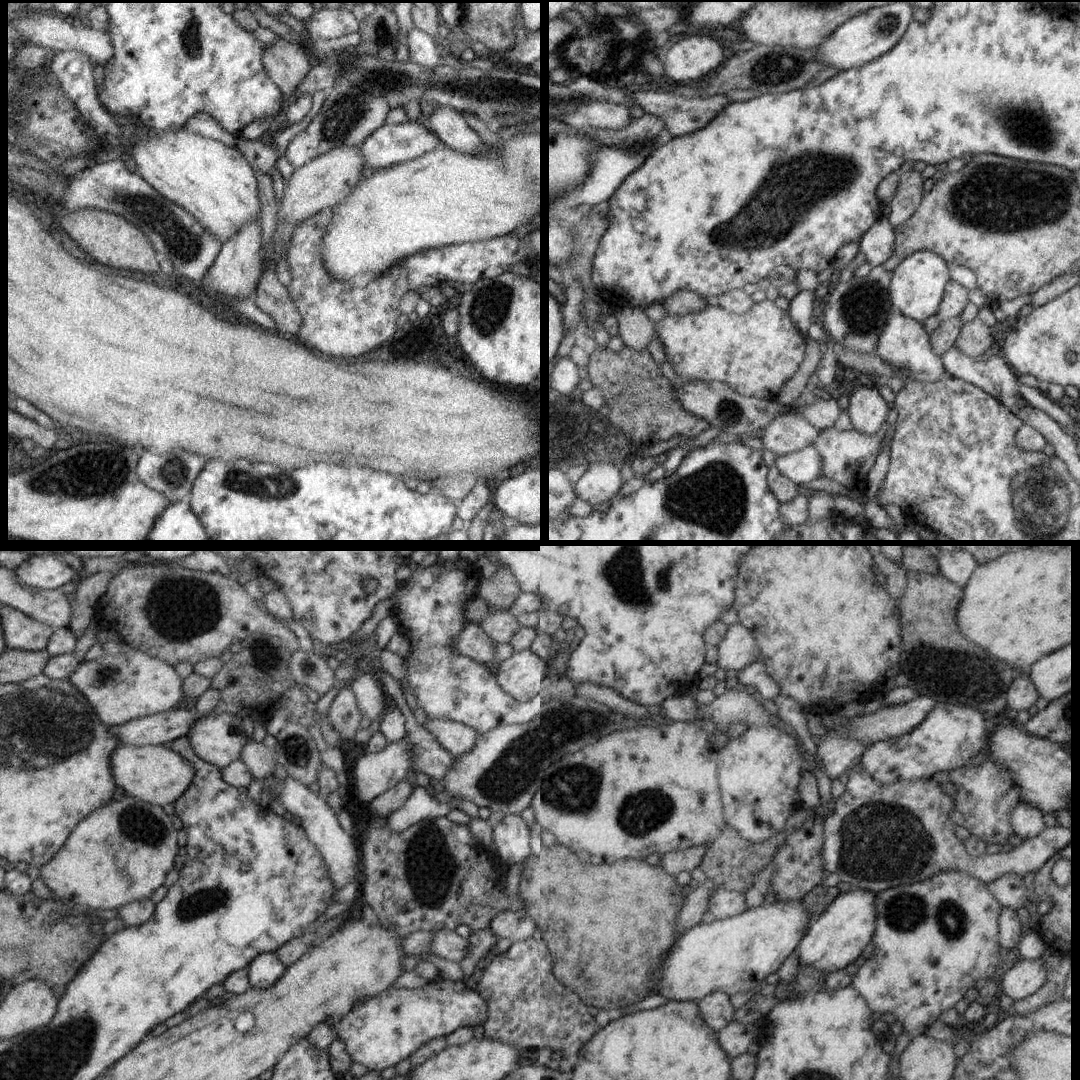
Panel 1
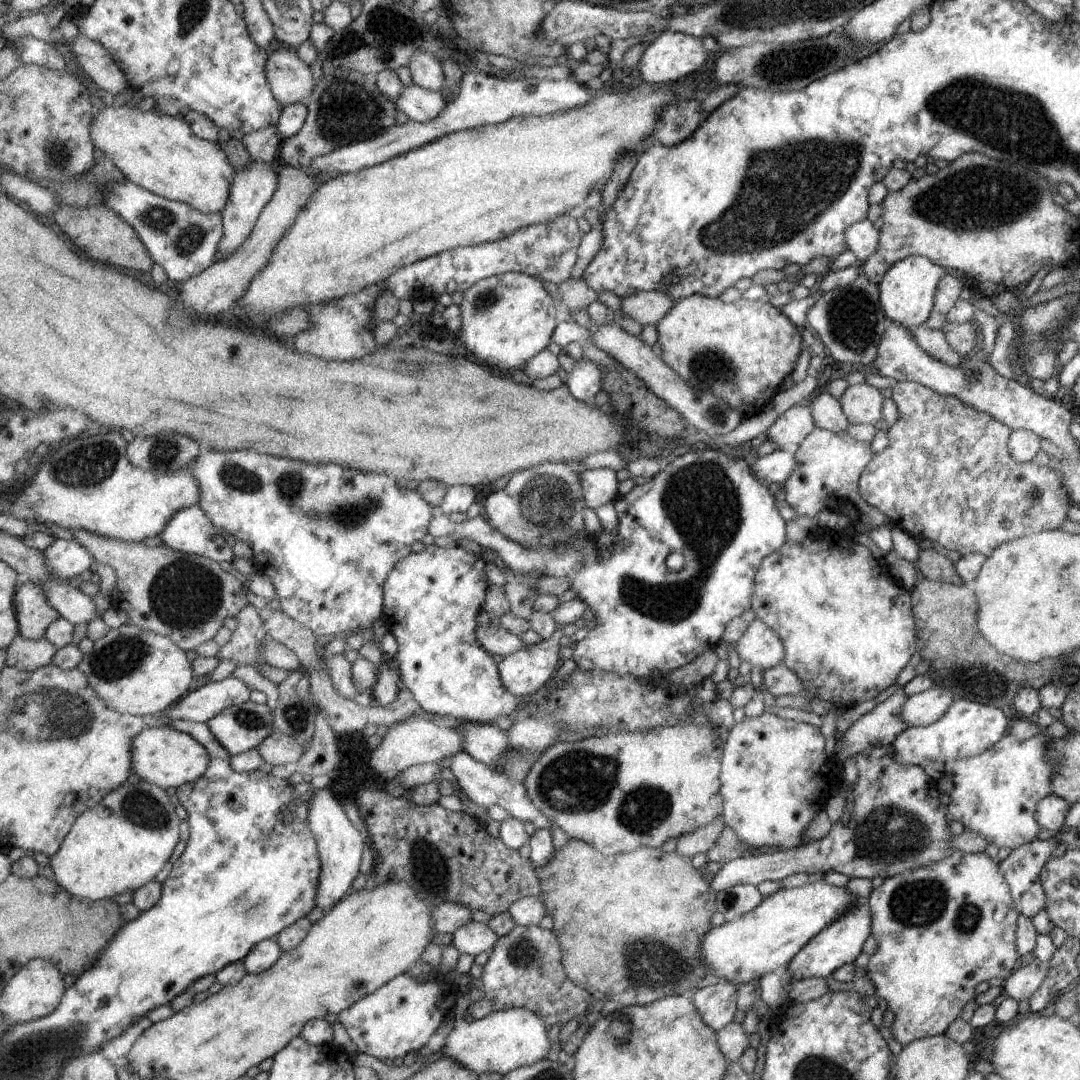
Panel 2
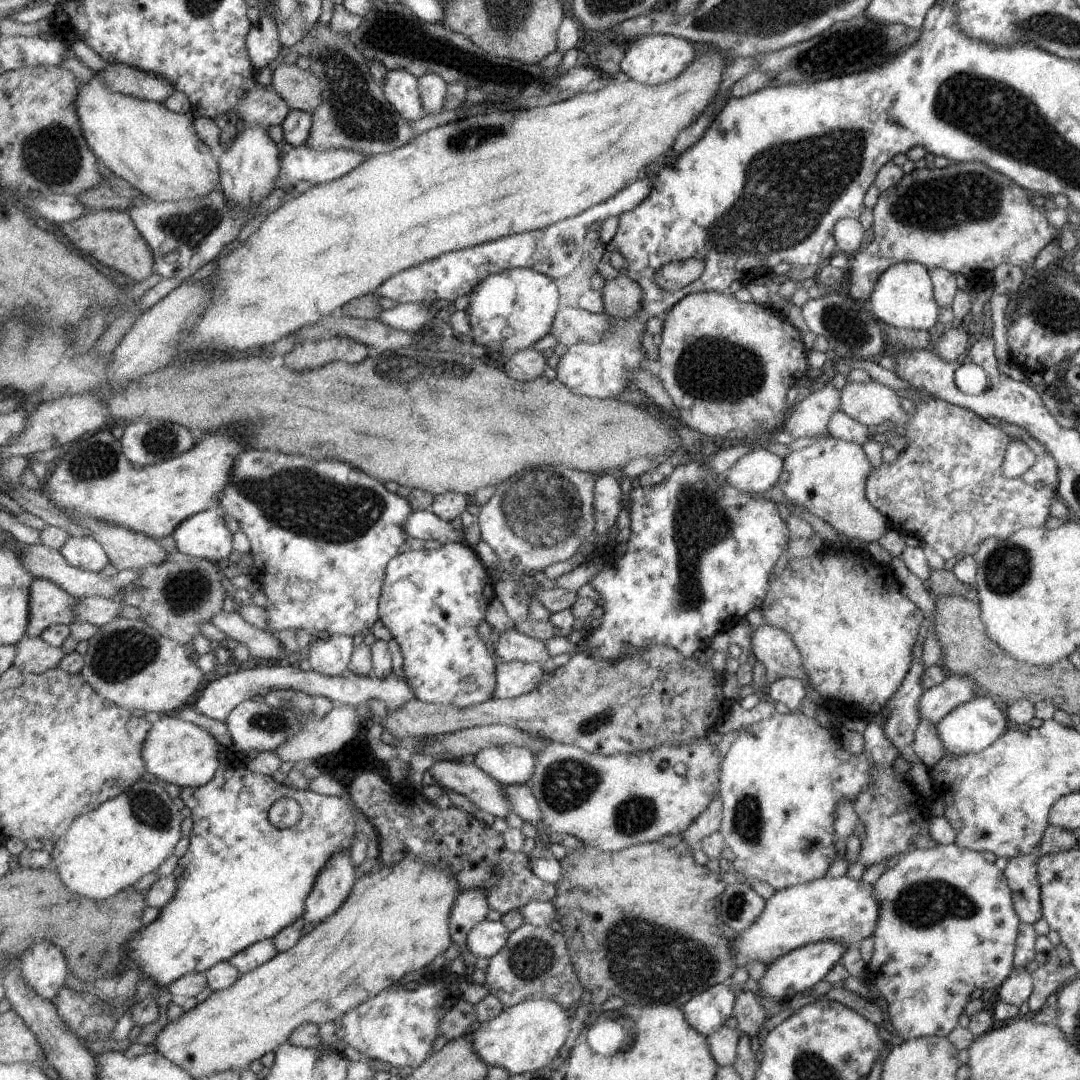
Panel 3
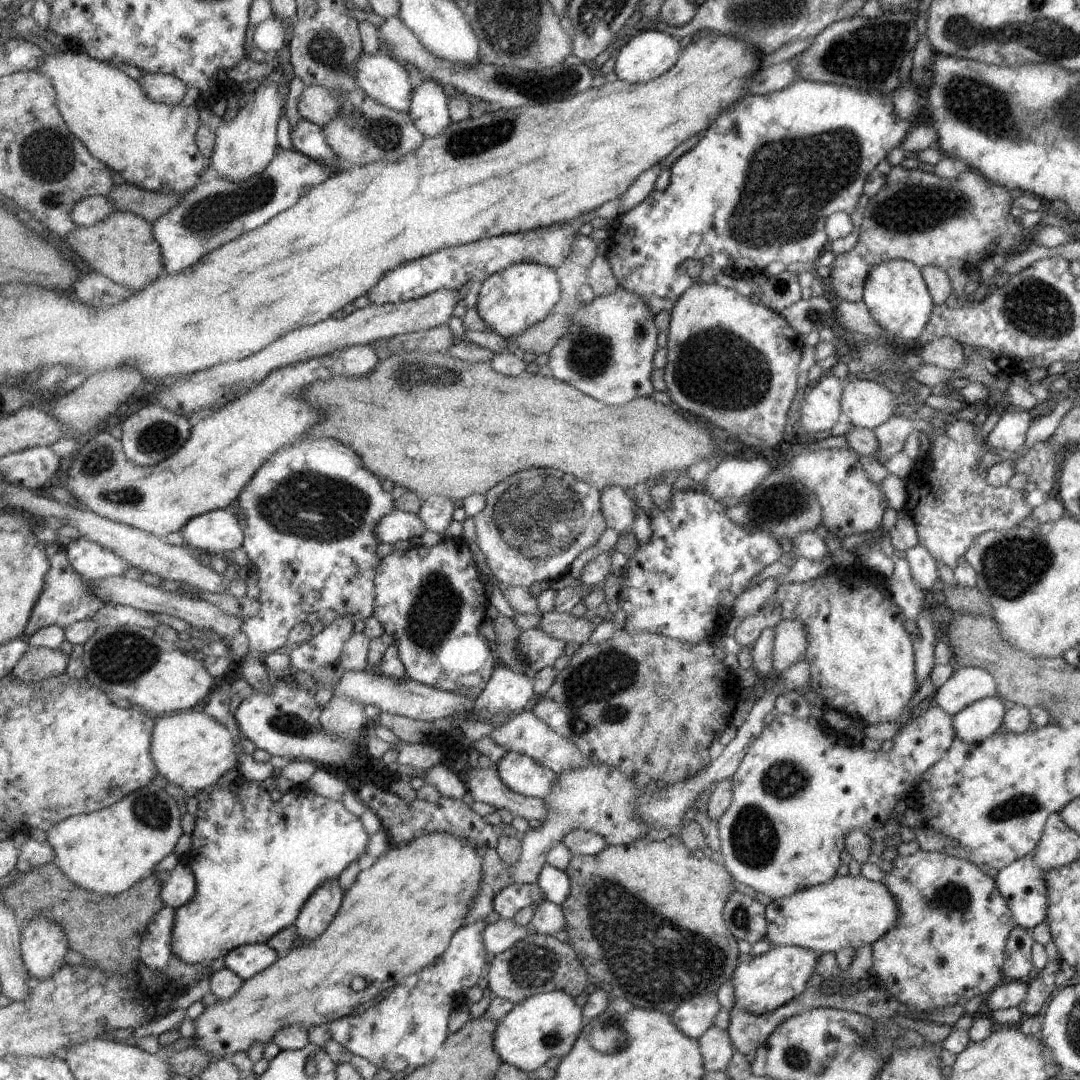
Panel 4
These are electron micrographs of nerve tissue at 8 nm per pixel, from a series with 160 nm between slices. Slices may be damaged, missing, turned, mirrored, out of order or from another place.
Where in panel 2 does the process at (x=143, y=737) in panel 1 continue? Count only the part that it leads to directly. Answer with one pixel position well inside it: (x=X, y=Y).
(x=202, y=706)

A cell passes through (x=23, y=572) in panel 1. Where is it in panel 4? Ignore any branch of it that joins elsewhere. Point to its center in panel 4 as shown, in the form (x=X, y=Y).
(x=97, y=562)

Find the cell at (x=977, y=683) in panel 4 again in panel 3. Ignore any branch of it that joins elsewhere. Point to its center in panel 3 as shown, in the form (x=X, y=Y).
(x=936, y=704)

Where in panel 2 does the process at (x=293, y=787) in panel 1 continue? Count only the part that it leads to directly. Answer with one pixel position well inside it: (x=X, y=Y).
(x=343, y=846)

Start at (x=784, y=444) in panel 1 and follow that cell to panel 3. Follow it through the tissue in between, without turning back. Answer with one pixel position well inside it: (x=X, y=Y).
(x=811, y=416)

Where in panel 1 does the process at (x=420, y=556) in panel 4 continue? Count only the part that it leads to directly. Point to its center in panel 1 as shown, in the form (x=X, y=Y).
(x=450, y=687)

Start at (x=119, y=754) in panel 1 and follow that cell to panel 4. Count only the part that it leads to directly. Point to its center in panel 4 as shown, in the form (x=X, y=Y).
(x=192, y=750)

